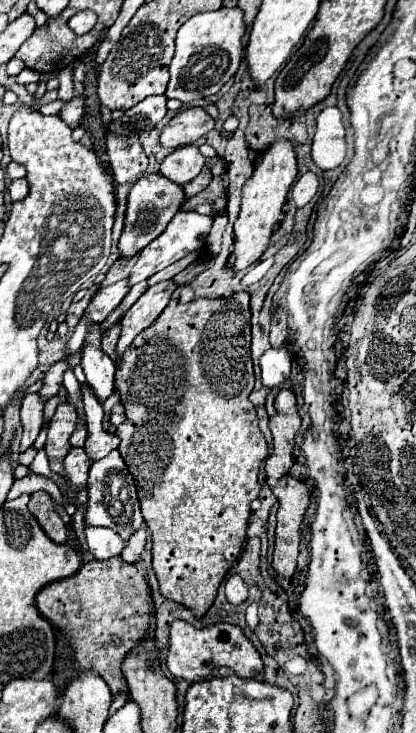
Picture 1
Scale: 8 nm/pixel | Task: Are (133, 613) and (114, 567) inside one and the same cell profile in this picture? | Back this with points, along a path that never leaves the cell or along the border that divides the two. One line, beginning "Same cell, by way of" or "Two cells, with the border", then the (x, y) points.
Same cell, by way of (125, 591)

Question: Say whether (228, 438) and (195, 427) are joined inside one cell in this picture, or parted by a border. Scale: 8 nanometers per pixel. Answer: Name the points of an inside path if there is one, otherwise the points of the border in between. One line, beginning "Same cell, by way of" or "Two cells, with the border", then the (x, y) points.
Same cell, by way of (212, 434)

